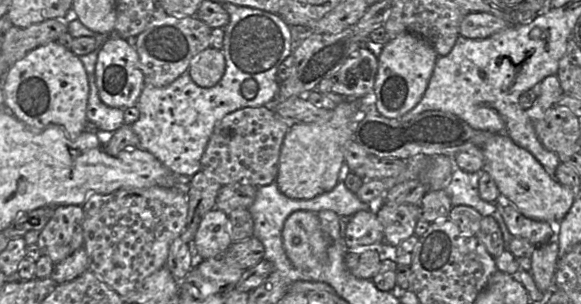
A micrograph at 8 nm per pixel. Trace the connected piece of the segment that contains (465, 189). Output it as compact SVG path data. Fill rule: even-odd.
M455 167L452 179L445 190L451 199L452 206L467 205L478 210L483 217L492 216L495 218L502 231L505 250L508 250L508 245L514 236L508 230L500 211L497 210L496 202L488 202L481 198L479 179L482 172L482 170L466 172Z

